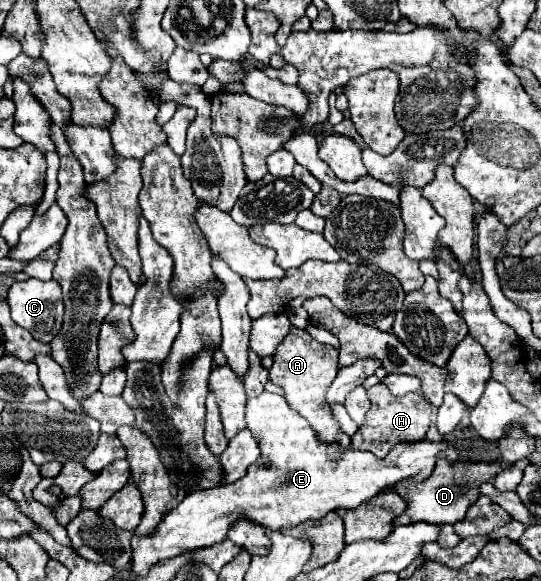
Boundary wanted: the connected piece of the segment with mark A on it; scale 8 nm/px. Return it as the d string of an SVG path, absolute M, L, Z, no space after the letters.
M292 327L292 335L280 343L274 353L274 365L270 367L270 381L284 389L284 397L292 409L296 409L304 419L308 419L310 427L316 431L322 443L338 443L340 447L350 447L350 437L340 431L338 423L332 417L332 411L324 403L326 389L332 385L338 373L338 351L330 345L318 343L304 329Z

